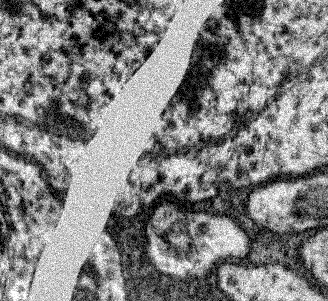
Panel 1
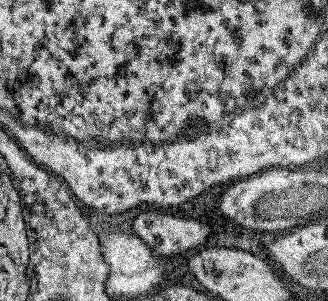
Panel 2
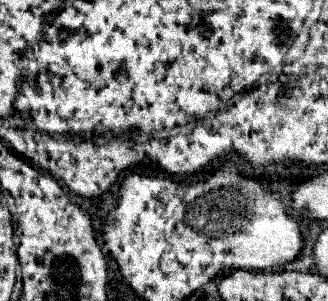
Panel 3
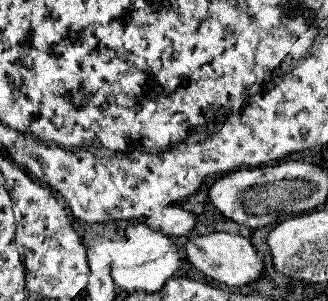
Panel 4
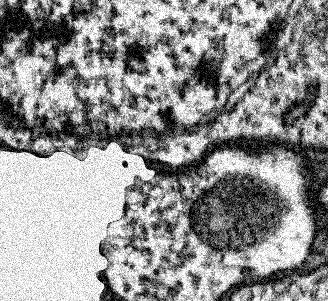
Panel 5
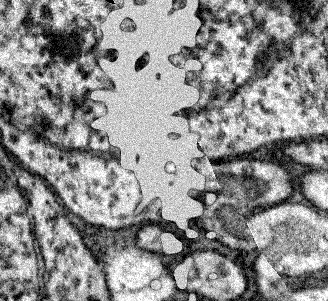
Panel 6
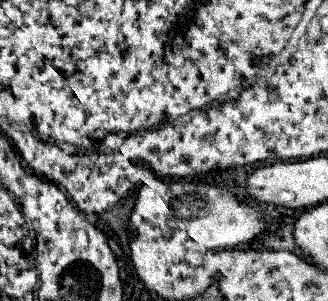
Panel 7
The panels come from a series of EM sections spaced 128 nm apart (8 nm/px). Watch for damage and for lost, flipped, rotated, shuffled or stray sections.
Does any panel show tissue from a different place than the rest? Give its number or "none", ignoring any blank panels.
none

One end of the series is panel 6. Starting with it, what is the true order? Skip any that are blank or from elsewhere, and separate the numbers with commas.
6, 4, 2, 1, 7, 3, 5

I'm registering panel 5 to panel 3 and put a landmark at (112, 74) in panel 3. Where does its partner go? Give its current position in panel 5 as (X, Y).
(112, 72)

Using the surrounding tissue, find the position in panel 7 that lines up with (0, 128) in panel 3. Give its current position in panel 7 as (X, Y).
(13, 137)

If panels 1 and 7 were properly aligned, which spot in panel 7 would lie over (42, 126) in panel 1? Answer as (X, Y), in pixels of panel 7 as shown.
(75, 148)

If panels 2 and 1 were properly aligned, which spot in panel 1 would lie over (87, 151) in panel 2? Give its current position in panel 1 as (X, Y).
(65, 141)

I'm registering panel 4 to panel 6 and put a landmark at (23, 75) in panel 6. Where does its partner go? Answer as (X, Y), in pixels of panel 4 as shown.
(7, 69)

